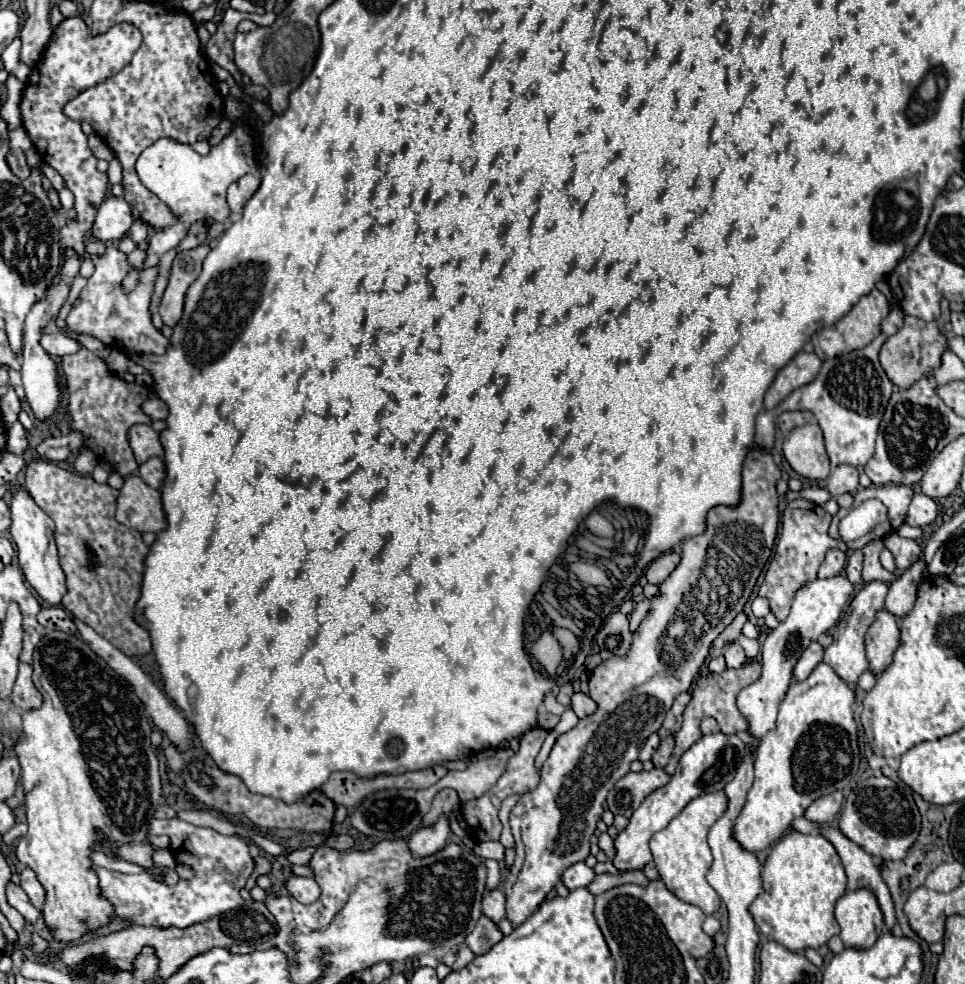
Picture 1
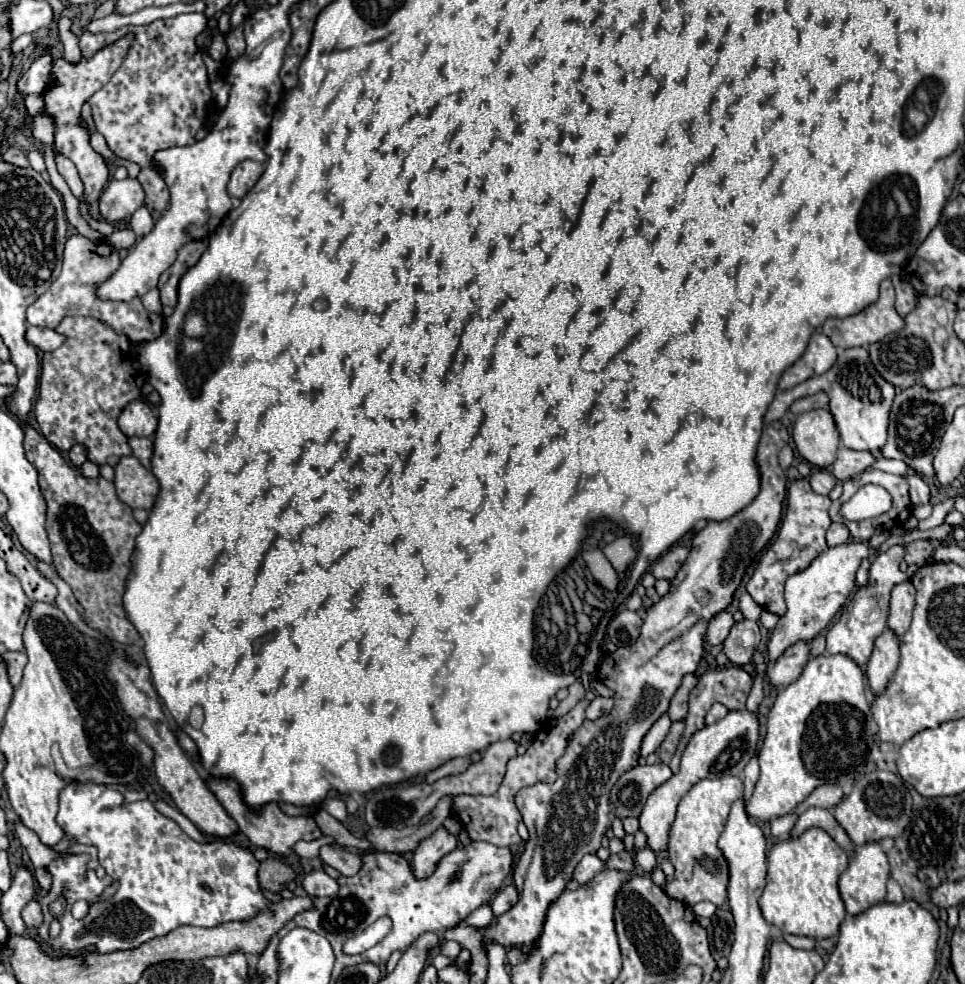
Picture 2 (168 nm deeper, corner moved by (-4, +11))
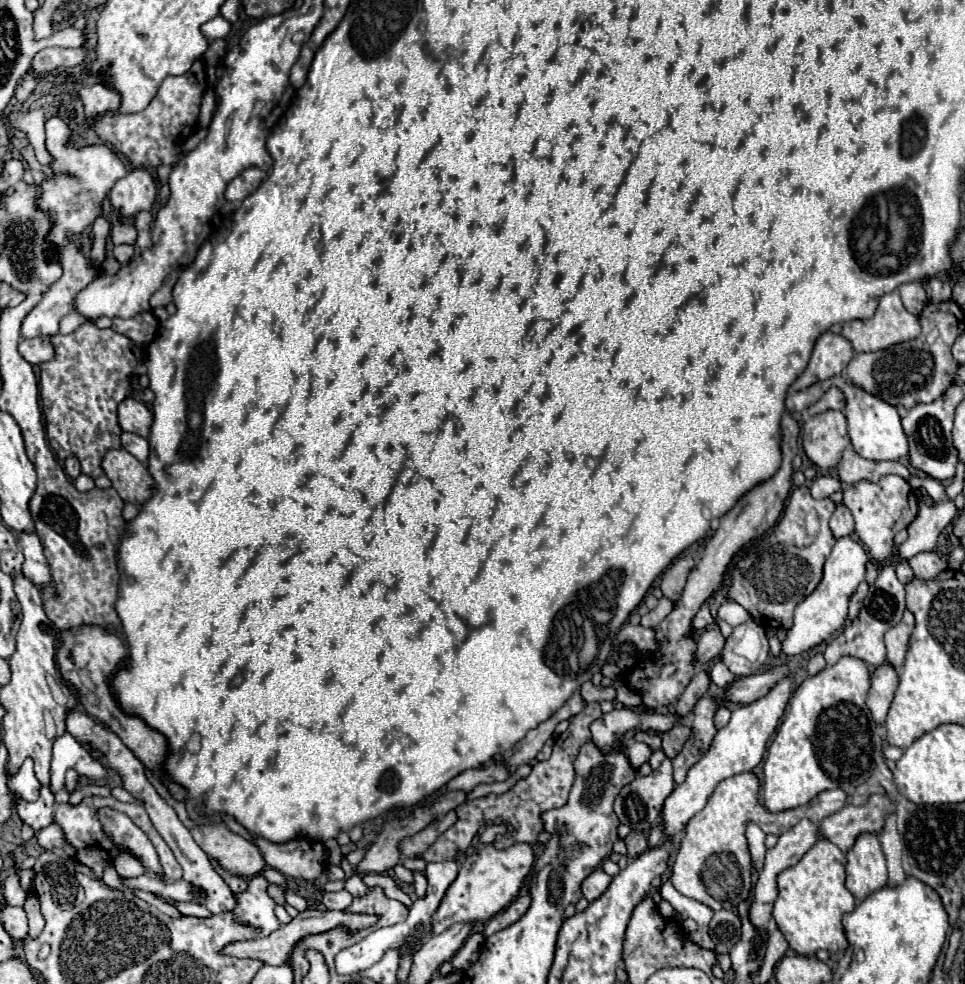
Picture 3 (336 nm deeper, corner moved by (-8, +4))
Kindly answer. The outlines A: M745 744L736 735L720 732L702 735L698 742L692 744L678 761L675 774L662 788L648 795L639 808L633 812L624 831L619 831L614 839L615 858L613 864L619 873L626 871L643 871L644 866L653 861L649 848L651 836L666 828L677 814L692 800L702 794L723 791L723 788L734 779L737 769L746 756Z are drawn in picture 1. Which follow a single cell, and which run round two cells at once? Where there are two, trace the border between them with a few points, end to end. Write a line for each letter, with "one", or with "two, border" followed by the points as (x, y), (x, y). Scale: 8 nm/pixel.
A: one

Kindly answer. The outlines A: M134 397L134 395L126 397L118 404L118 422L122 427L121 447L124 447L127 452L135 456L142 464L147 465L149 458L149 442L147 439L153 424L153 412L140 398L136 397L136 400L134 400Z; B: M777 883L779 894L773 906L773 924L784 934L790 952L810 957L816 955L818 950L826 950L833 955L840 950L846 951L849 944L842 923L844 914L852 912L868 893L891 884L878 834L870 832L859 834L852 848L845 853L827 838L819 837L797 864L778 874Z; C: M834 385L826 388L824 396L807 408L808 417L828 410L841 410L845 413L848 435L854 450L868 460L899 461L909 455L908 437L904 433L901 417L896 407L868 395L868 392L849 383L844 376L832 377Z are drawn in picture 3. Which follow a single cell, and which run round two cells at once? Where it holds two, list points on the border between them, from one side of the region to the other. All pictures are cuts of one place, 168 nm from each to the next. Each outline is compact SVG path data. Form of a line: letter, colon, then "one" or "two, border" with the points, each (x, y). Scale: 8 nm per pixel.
A: two, border (122, 431), (131, 431), (146, 439)
B: two, border (845, 853), (844, 884), (858, 901)
C: two, border (834, 385), (842, 392), (846, 401), (844, 411)

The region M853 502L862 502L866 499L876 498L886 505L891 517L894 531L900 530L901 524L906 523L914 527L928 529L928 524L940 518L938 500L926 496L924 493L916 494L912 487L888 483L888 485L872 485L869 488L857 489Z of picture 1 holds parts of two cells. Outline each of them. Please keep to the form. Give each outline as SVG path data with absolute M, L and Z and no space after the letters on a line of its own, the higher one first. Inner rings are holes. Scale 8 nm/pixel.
M872 485L869 488L857 489L853 502L862 502L866 499L876 498L886 505L889 517L891 517L894 531L900 530L901 524L905 523L908 508L912 501L914 490L910 486L896 485Z
M914 493L905 523L910 526L928 529L928 524L932 524L936 520L936 516L938 516L937 522L940 518L941 509L938 511L936 504L939 504L938 500L930 498L924 493Z

